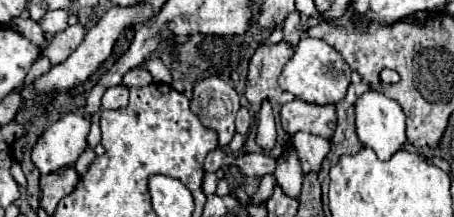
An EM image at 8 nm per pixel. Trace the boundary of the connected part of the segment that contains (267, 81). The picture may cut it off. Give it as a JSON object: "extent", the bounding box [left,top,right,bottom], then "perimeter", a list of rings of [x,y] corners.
{"extent":[246,41,294,115],"perimeter":[[[282,41],[278,45],[260,45],[250,61],[250,71],[246,79],[246,99],[252,107],[260,107],[268,99],[274,107],[274,115],[280,115],[282,103],[292,101],[294,97],[278,87],[278,75],[282,67],[290,61],[294,51]]]}

